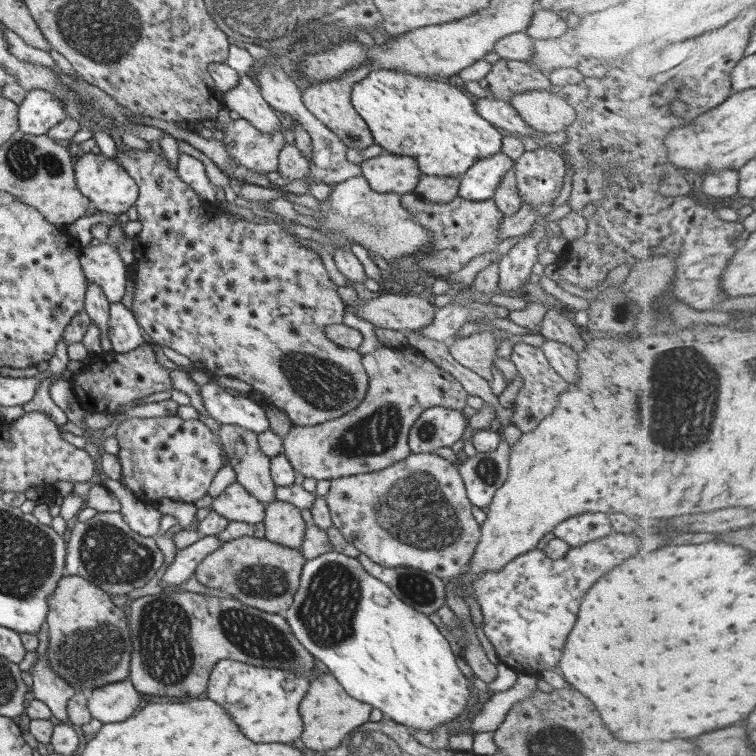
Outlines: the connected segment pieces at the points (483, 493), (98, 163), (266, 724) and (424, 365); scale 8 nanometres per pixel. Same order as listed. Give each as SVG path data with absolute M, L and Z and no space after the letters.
M499 442L493 452L476 451L463 463L456 463L467 500L472 506L484 509L495 490L503 485L507 475L509 449L506 442Z
M87 152L78 158L72 169L77 189L99 212L105 212L108 216L123 215L136 201L138 185L114 159L101 153Z
M221 659L213 665L213 670L211 670L211 674L209 674L205 696L207 696L209 700L213 700L215 704L219 704L219 706L221 706L221 708L231 716L231 720L235 722L235 726L239 728L239 732L243 732L243 736L245 736L247 740L253 740L253 742L281 742L281 744L285 744L285 742L293 742L293 740L301 734L301 720L299 720L299 714L297 714L297 704L301 702L303 694L307 692L307 680L305 680L305 678L310 677L306 677L303 674L285 672L285 670L275 670L275 668L259 668L250 664L235 662L235 660L231 659Z
M379 346L377 349L360 356L361 365L368 377L368 388L363 401L355 409L339 418L327 420L313 426L292 426L282 440L281 452L286 456L293 470L305 478L335 480L380 471L390 464L403 460L410 454L407 444L409 429L427 408L441 406L460 411L466 406L466 392L453 376L426 360L415 349L391 349Z

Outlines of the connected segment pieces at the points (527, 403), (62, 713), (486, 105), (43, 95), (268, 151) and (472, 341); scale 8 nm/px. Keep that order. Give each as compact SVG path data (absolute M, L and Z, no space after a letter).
M515 344L511 350L508 360L515 364L516 375L523 379L523 386L515 395L513 403L513 418L511 424L517 427L522 433L532 431L545 416L553 413L557 407L557 394L569 388L568 383L562 380L545 361L540 348L529 344Z
M45 654L37 656L31 671L32 686L29 688L33 698L40 700L49 708L52 717L60 722L67 719L67 700L73 696L75 690L55 672L51 672Z
M477 97L472 101L475 112L484 118L489 124L494 127L503 128L516 136L530 136L539 142L541 132L535 132L533 128L529 128L517 112L515 108L508 102L493 97Z
M41 88L28 90L17 105L18 130L32 136L46 135L49 128L65 118L61 100Z
M238 118L227 123L221 142L238 164L257 174L267 174L277 168L279 151L285 146L282 134L286 129L279 124L275 132L259 132L247 120Z
M493 332L474 333L447 341L446 350L460 366L471 370L490 384L491 363L495 359L494 353L499 338Z

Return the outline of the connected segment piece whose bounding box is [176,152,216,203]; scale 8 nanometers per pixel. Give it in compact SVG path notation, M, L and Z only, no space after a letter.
M178 152L176 170L181 181L186 183L199 198L216 203L214 187L209 183L202 162L188 154Z

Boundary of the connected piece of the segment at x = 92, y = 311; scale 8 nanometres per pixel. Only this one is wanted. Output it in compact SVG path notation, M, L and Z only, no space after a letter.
M86 283L83 310L85 310L85 314L87 314L90 320L99 327L100 345L103 352L112 352L108 342L109 304L97 283Z

